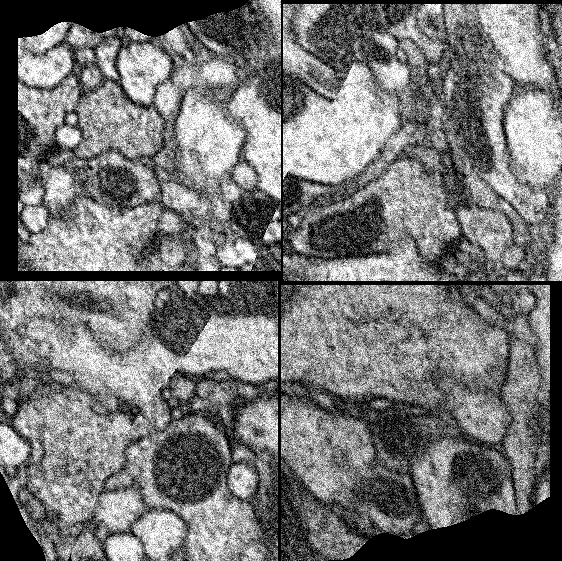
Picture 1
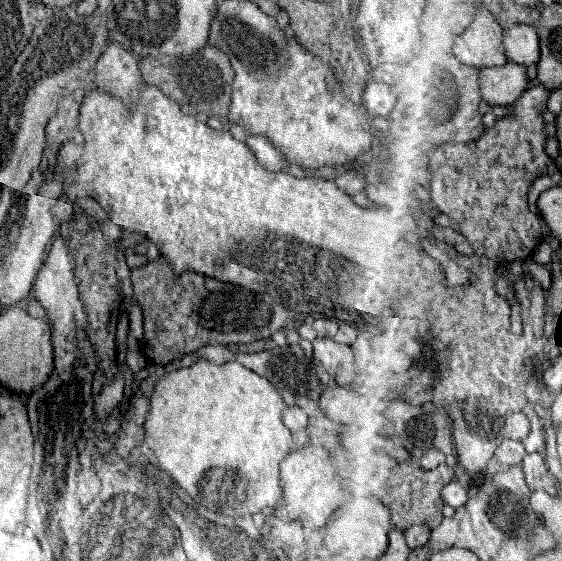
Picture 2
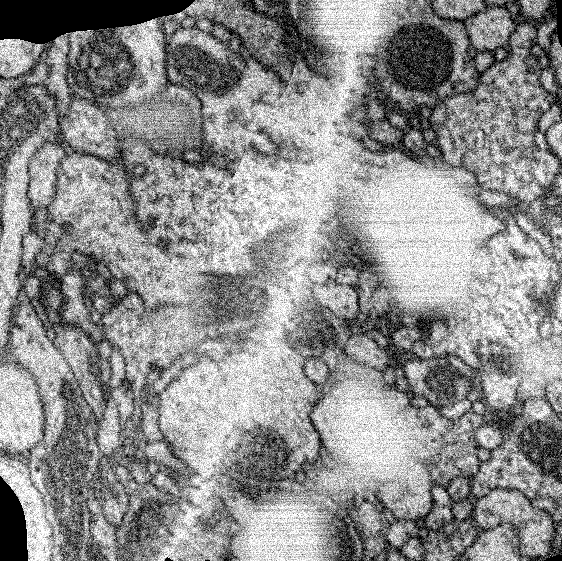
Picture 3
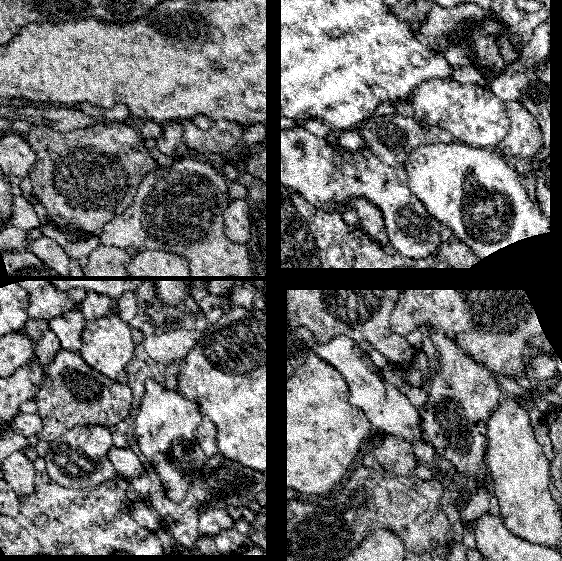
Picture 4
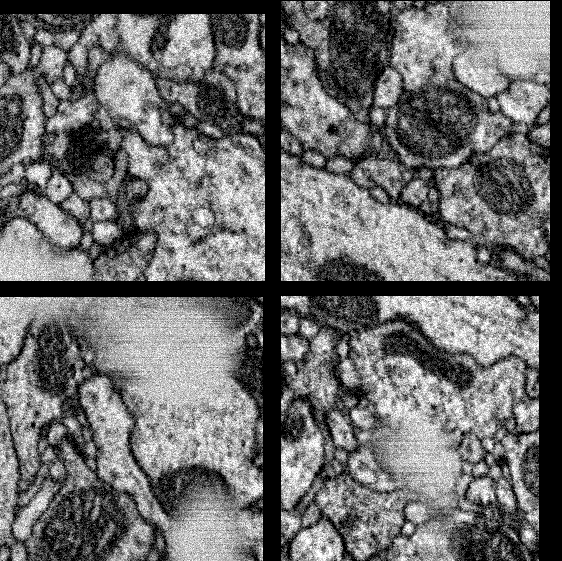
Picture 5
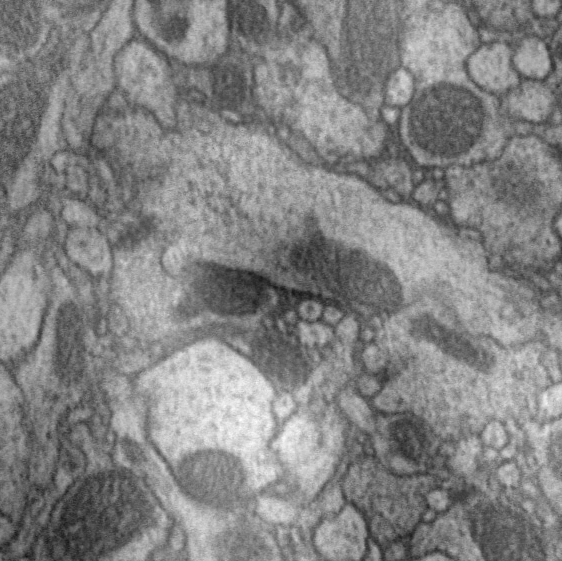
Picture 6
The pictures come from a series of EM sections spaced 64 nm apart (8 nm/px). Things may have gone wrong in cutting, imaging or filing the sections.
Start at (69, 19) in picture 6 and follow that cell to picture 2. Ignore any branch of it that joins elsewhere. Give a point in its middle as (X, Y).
(88, 6)

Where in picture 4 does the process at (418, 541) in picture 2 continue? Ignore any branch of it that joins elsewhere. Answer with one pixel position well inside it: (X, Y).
(47, 346)

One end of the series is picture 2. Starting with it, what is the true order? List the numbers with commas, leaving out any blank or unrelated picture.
2, 3, 1, 6, 5, 4

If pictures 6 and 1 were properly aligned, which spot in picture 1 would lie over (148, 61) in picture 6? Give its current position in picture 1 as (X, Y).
(478, 426)

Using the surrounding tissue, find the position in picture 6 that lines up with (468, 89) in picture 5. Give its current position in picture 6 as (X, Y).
(480, 88)

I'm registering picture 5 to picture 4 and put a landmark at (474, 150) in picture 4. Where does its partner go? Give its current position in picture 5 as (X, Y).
(144, 62)

